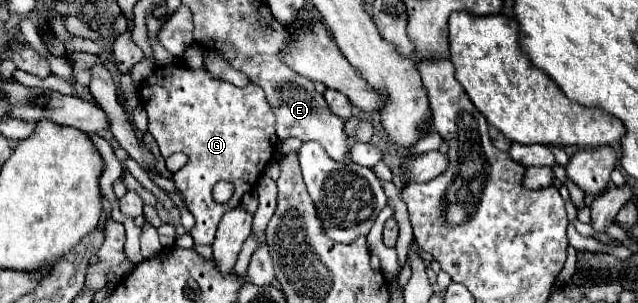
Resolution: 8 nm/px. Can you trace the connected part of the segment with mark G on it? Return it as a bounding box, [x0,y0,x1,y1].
[141,59,277,223]

